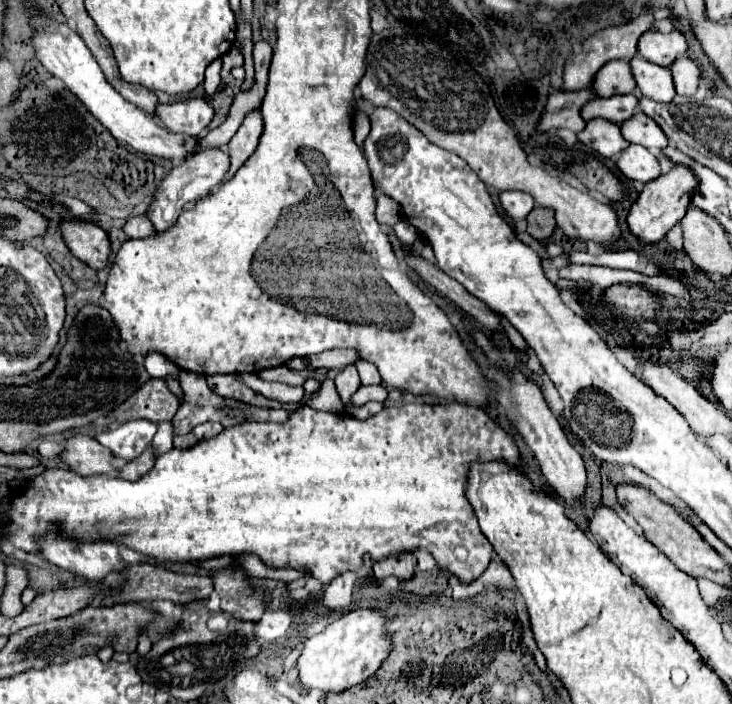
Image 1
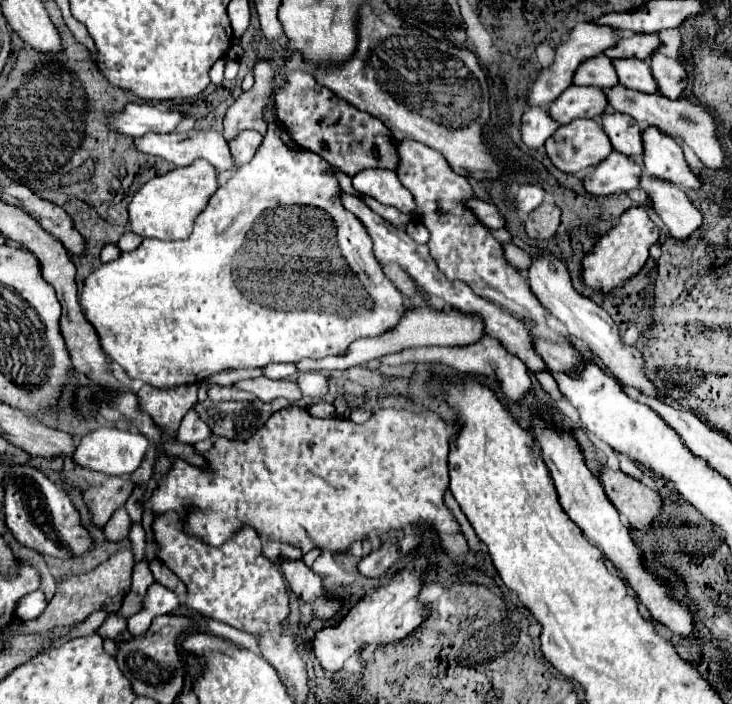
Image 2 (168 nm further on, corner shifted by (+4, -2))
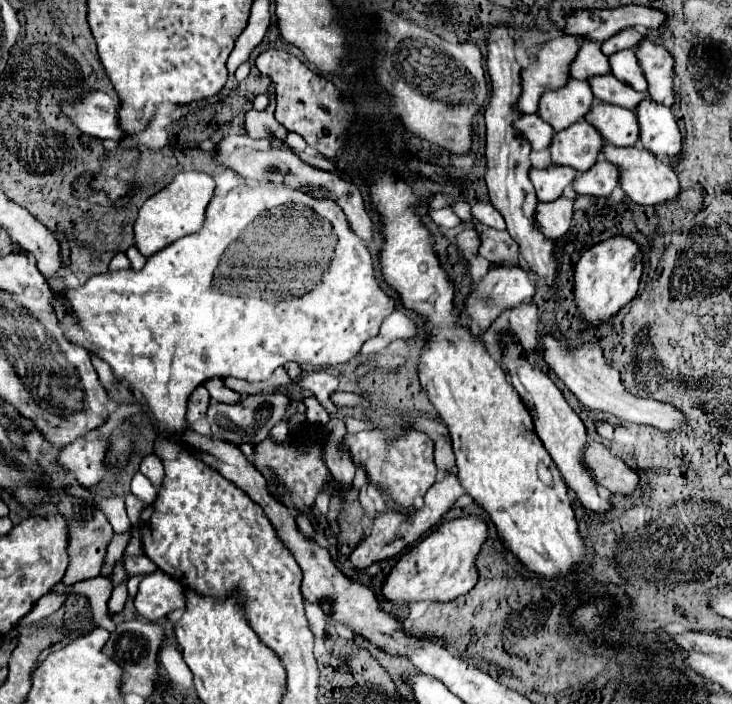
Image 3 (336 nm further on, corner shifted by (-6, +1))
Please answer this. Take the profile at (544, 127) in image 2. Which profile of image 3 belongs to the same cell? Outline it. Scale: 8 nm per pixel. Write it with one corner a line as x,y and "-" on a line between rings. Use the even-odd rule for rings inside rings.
524,115
520,117
520,121
516,121
516,129
530,141
534,151
540,149
548,149
550,141
554,137
554,129
550,123
546,123
542,117
534,115

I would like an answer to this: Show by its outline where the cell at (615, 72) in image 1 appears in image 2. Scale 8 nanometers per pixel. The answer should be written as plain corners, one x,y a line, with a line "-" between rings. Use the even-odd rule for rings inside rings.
602,54
586,60
586,64
578,66
578,72
572,80
576,86
596,86
596,88
610,88
618,84
612,60

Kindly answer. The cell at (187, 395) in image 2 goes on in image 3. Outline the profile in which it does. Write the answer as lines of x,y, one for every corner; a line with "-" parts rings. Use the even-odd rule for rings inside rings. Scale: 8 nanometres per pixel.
204,385
196,387
196,391
192,393
192,397
188,399
188,413
186,413
186,421
192,425
196,419
204,417
206,415
206,409
208,409
208,403
210,403
210,393

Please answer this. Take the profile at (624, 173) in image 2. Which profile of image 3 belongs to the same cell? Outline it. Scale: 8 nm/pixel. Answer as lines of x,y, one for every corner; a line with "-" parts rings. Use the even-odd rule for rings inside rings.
600,159
592,169
580,175
580,179
574,185
574,191
580,195
608,197
618,185
620,185
620,169
614,163

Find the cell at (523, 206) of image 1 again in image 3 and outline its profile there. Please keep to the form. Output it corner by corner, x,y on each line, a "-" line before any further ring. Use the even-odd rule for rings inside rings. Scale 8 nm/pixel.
554,165
550,169
530,169
530,181
536,187
538,201
556,201
564,187
572,183
574,179
574,169
572,167
560,167

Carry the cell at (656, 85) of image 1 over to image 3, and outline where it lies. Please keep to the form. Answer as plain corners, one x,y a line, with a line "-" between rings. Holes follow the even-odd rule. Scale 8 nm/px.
624,49
620,53
610,55
610,67
612,67
612,75
622,83
630,85
636,91
648,91
648,81
632,49

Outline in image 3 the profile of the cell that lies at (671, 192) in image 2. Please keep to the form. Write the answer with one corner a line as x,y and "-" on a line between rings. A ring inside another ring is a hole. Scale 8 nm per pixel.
604,145
604,157
608,161
612,161
614,165
620,167
622,175
620,175
620,185
626,191
626,195
640,205
656,205
656,203
666,203
666,201
674,201
680,195
680,181
674,173
674,169
670,167
668,161
652,157
652,153
648,153
642,147
616,147
616,145

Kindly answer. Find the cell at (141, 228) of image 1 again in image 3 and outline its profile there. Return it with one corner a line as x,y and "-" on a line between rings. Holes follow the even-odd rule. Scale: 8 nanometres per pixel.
132,245
132,247
126,251
126,255
128,255
128,259
130,259
130,267
134,267
134,269
142,269
142,267
144,267
146,257
136,249
136,245

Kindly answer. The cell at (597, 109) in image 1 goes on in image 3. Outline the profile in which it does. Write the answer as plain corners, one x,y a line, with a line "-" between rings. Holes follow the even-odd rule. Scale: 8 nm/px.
572,79
564,89
546,93
540,99
540,117
544,117
544,121
548,121
556,131
562,131
584,119
592,103
594,95
588,81

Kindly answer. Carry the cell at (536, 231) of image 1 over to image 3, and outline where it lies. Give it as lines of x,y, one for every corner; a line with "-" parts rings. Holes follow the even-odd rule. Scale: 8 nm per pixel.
558,197
552,203
538,203
536,221
540,225
540,231
548,239
556,241
568,233
572,221
572,205
574,199
566,199
566,197

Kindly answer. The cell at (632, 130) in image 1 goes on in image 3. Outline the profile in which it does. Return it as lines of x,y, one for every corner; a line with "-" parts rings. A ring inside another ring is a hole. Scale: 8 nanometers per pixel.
596,101
584,119
588,119
598,133
616,147
634,147
640,139
638,117
630,109

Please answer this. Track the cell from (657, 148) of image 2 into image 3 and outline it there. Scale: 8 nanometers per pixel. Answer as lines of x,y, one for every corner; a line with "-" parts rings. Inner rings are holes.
642,101
636,107
640,121
640,141
656,157
674,159
682,153
682,135
672,111
654,101

